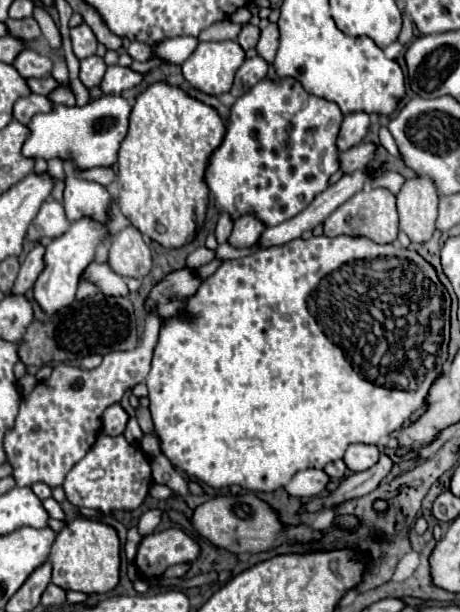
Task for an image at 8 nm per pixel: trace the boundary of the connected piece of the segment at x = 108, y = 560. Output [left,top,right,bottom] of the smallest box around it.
[49,519,121,593]

